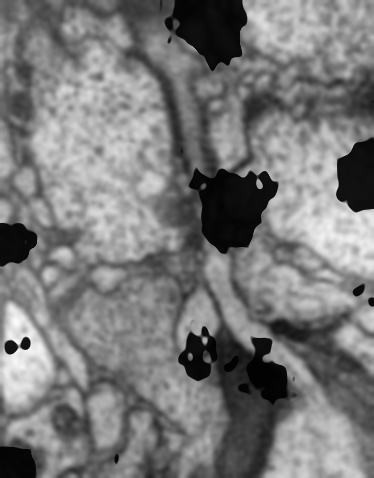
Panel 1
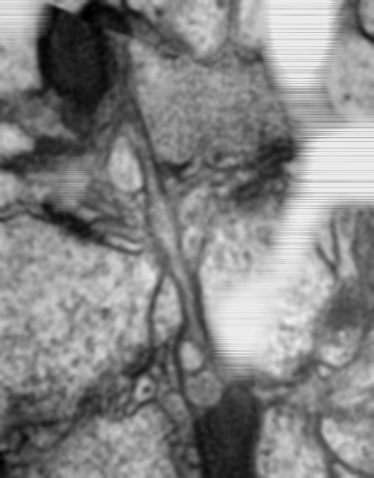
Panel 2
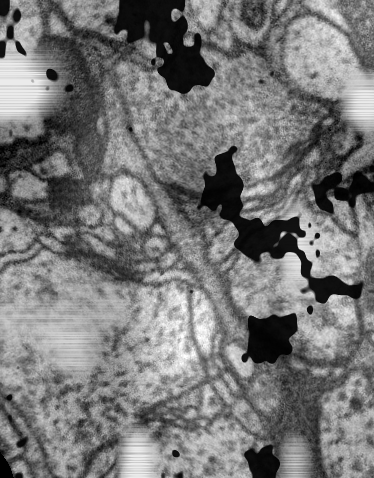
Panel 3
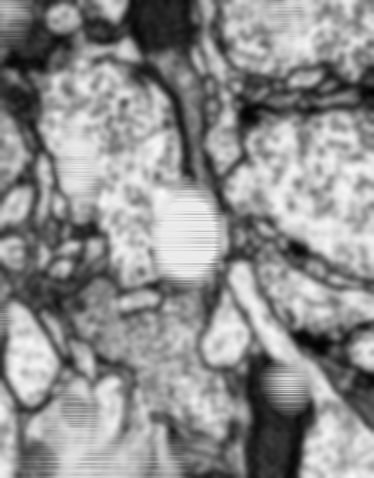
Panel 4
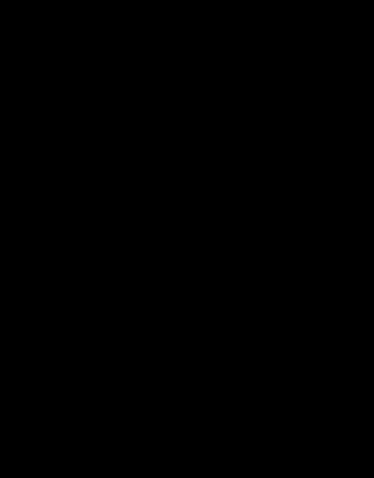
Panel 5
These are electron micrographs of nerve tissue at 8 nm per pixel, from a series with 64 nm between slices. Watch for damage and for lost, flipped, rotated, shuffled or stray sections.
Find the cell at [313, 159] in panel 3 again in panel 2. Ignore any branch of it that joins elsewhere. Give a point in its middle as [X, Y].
[292, 165]

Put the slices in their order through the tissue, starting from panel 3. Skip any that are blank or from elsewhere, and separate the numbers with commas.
3, 2, 4, 1

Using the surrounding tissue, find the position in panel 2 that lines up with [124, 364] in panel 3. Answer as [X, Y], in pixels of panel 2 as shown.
[78, 339]

